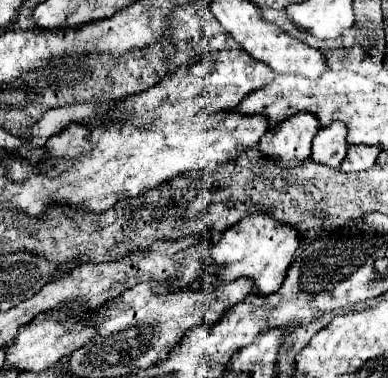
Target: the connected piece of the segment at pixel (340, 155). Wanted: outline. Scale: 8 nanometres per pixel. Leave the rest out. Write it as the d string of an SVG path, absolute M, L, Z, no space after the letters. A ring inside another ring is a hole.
M333 122L331 126L317 132L311 146L311 158L319 164L339 168L347 154L347 128L343 122Z

